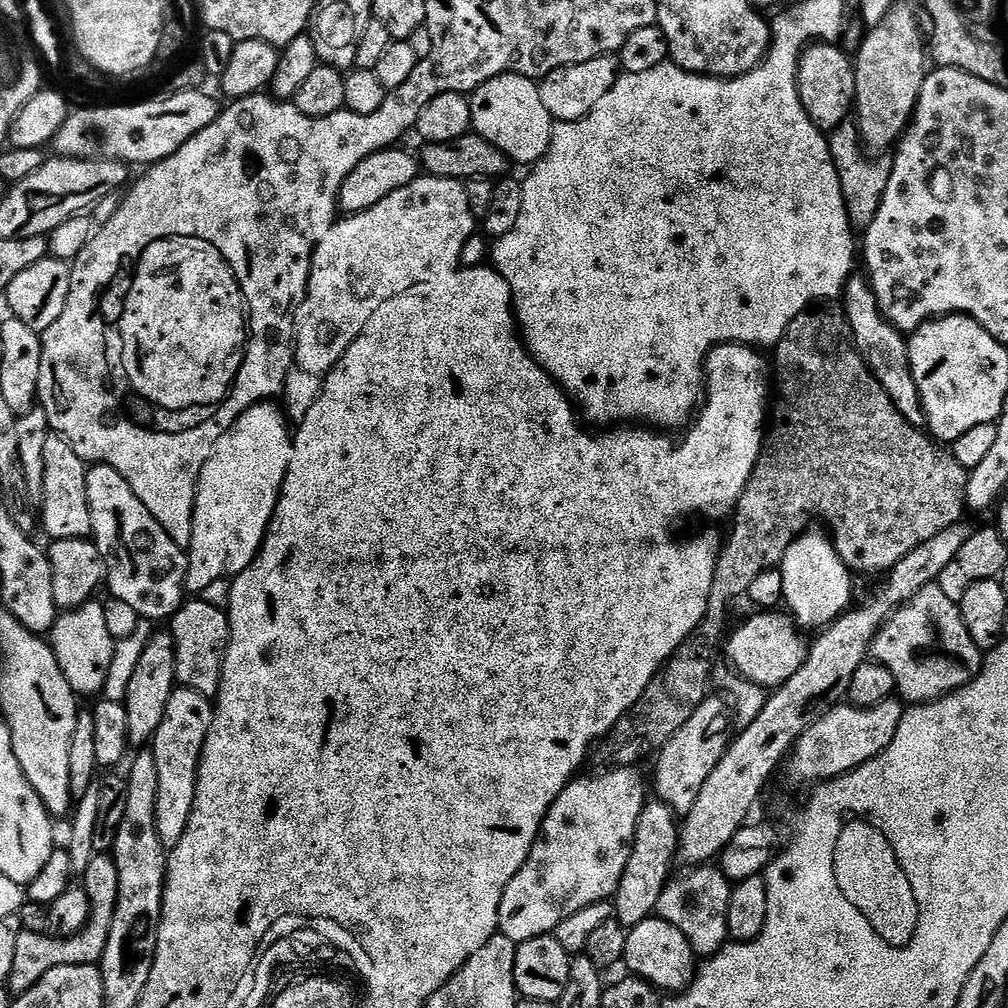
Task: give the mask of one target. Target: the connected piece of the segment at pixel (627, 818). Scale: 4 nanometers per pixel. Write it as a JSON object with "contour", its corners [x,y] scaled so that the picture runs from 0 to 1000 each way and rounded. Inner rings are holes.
{"contour":[[[611,760],[606,764],[608,766],[599,766],[588,774],[568,773],[558,788],[554,788],[538,815],[534,831],[518,863],[510,867],[506,879],[502,879],[502,887],[498,887],[498,899],[494,903],[495,928],[506,931],[512,937],[543,929],[551,926],[554,918],[562,915],[565,907],[573,907],[573,903],[581,903],[581,899],[589,899],[598,893],[606,894],[610,890],[627,846],[629,827],[641,791],[639,770],[634,761]]]}

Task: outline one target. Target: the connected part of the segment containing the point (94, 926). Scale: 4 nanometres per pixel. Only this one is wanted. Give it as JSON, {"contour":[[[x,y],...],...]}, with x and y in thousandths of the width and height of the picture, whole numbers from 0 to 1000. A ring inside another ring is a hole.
{"contour":[[[107,847],[92,849],[89,859],[81,866],[81,880],[87,885],[91,896],[89,911],[77,928],[73,931],[59,933],[53,929],[39,929],[36,926],[22,924],[18,927],[18,936],[14,938],[14,958],[10,961],[7,983],[19,986],[30,982],[50,962],[58,958],[98,957],[101,946],[105,942],[105,935],[109,931],[109,919],[113,919],[113,903],[117,899],[117,859]]]}

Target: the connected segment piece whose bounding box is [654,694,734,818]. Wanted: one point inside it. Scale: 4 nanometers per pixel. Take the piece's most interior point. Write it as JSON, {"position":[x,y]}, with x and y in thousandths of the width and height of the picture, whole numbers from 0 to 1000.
{"position":[677,760]}

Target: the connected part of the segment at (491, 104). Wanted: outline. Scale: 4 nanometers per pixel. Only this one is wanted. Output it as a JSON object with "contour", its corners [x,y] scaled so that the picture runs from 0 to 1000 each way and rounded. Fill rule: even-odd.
{"contour":[[[500,71],[486,81],[475,83],[466,95],[467,130],[486,141],[509,164],[532,163],[542,153],[548,136],[548,114],[538,105],[536,84],[529,76]]]}

